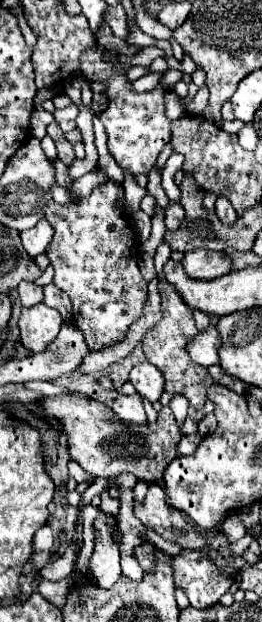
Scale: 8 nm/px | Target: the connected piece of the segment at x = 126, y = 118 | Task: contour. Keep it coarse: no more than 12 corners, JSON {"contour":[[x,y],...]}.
{"contour":[[81,55],[87,79],[109,87],[99,113],[109,153],[149,173],[171,137],[165,91],[131,93],[119,55]]}

